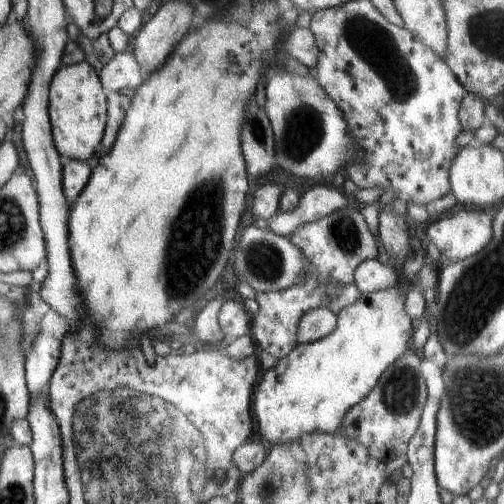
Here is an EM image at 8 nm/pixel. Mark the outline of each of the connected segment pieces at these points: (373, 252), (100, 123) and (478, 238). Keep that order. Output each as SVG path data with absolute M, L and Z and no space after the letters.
M346 206L328 216L298 225L289 236L289 241L298 247L309 262L310 271L299 279L299 284L285 291L257 293L259 311L250 318L252 336L258 352L262 350L276 360L284 358L297 345L297 326L300 317L309 310L327 306L325 286L330 281L347 285L354 283L354 271L365 260L378 258L377 239L370 233L366 219L360 210Z
M82 61L77 65L60 67L49 86L48 104L55 147L62 156L86 161L99 150L98 144L107 125L107 96L92 63Z
M458 210L452 216L431 219L426 232L447 263L478 254L493 237L493 219L485 210Z

